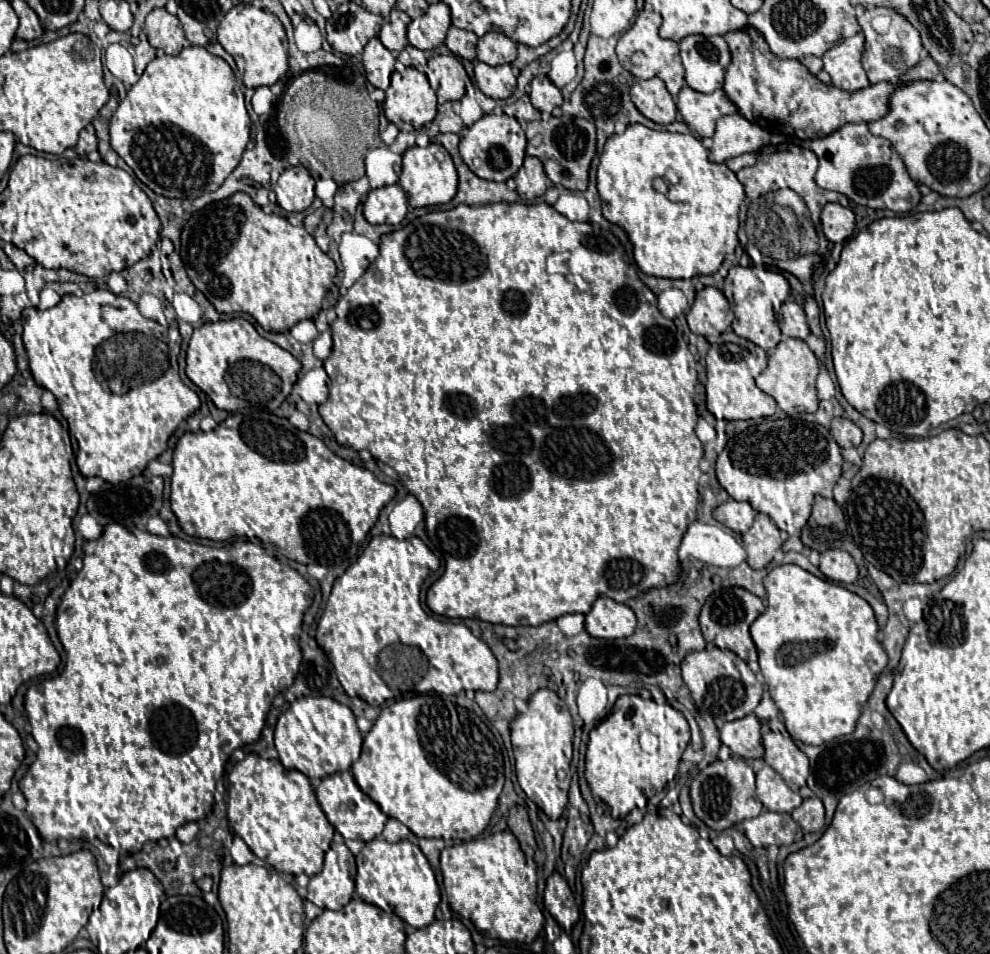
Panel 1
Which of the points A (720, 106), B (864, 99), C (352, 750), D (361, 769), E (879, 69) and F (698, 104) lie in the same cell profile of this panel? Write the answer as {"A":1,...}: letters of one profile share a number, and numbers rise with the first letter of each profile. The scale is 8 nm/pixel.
{"A":1,"B":2,"C":3,"D":4,"E":5,"F":1}

